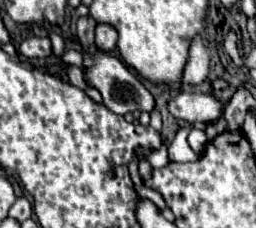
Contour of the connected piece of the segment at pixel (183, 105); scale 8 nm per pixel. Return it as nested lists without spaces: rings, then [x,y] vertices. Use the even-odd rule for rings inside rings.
[[[178,93],[168,101],[168,111],[182,121],[214,121],[220,117],[224,103],[214,99],[210,93]]]

